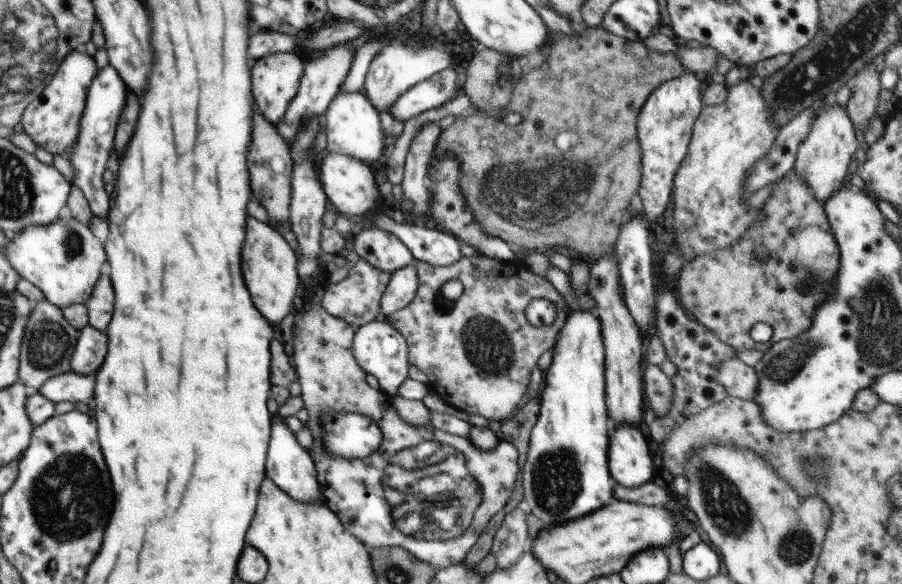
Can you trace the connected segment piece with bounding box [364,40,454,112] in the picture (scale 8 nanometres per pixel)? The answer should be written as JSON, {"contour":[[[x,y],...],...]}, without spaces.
{"contour":[[[390,40],[373,57],[365,77],[365,96],[376,108],[376,111],[389,112],[392,104],[404,92],[407,92],[412,86],[431,78],[434,74],[445,70],[447,67],[451,67],[453,61],[453,54],[451,52],[440,52],[440,50],[436,50],[433,47],[415,49],[406,43]]]}

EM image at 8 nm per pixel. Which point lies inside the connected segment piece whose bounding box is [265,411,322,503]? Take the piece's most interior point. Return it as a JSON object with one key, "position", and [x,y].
{"position":[290,467]}

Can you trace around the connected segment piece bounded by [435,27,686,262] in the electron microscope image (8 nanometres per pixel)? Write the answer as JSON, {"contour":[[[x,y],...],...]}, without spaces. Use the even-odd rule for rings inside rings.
{"contour":[[[587,27],[582,34],[565,35],[562,40],[550,40],[544,50],[546,62],[540,68],[533,68],[532,72],[522,74],[520,81],[513,88],[511,100],[506,108],[502,108],[501,113],[486,114],[477,110],[468,118],[451,118],[446,122],[438,143],[436,144],[436,155],[447,155],[459,162],[459,190],[463,194],[467,208],[472,212],[473,218],[481,227],[481,230],[490,237],[497,237],[511,246],[519,247],[524,252],[541,251],[542,253],[572,252],[572,256],[580,256],[584,260],[598,260],[605,255],[612,255],[615,252],[621,225],[631,218],[628,212],[632,198],[639,194],[642,175],[642,150],[637,136],[637,117],[642,106],[646,103],[649,95],[664,82],[681,76],[686,70],[678,61],[674,53],[658,53],[649,51],[642,41],[630,41],[623,37],[611,34],[603,27]],[[616,104],[616,114],[610,116],[610,110]],[[518,113],[522,117],[522,122],[517,126],[507,127],[502,121],[502,115]],[[564,132],[576,132],[576,144],[564,152],[556,140],[564,136]]]}

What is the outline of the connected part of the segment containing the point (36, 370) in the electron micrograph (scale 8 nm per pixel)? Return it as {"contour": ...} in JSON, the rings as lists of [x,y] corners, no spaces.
{"contour":[[[47,299],[34,302],[32,308],[20,348],[19,381],[30,391],[36,391],[49,379],[71,370],[71,355],[78,343],[80,330],[74,329],[63,318],[62,308]]]}

